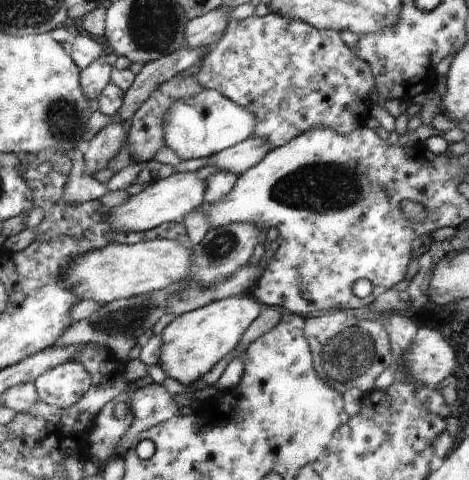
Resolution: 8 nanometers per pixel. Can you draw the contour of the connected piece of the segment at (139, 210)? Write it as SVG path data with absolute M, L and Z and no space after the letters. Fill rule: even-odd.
M196 171L174 172L167 178L154 179L144 190L130 196L124 204L110 208L108 222L111 222L114 230L124 230L124 232L147 231L174 221L179 222L206 201L206 190L207 182L204 182L204 179L200 180Z

